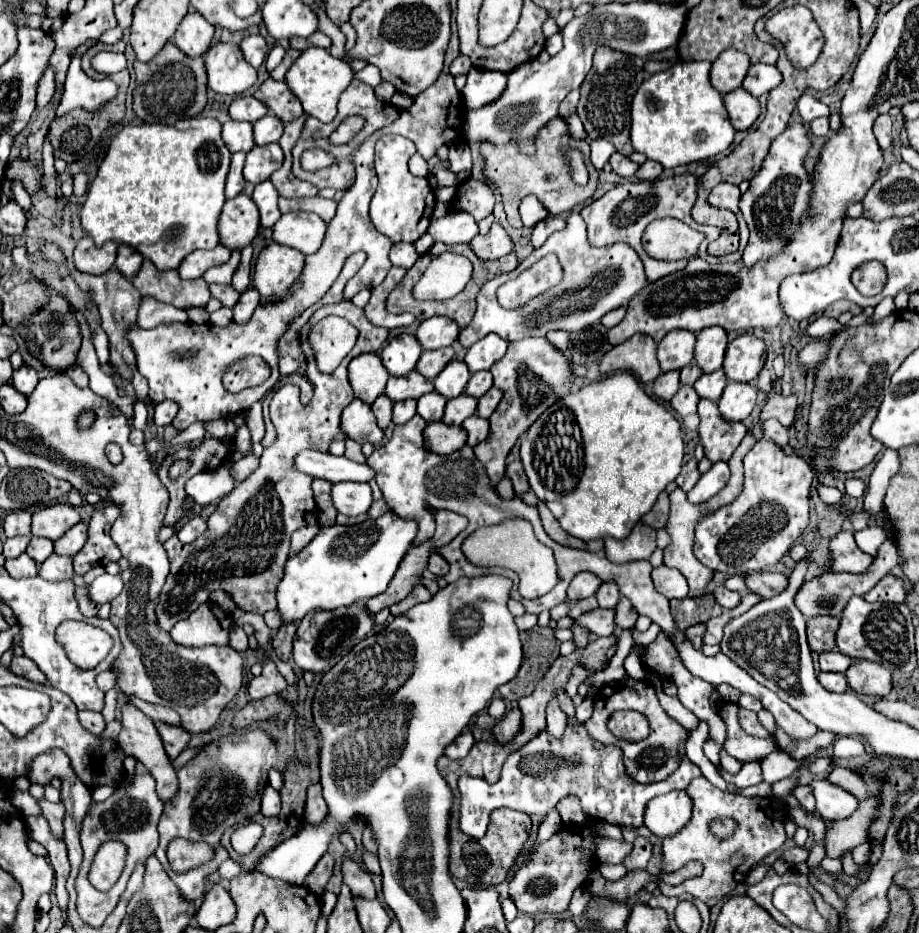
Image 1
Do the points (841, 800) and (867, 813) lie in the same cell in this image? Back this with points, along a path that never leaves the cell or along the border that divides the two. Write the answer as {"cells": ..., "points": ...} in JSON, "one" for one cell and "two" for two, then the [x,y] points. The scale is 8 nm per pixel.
{"cells":"two","points":[[830,822],[836,820],[845,820],[846,818],[849,818],[857,810],[857,807],[859,806],[859,801]]}

